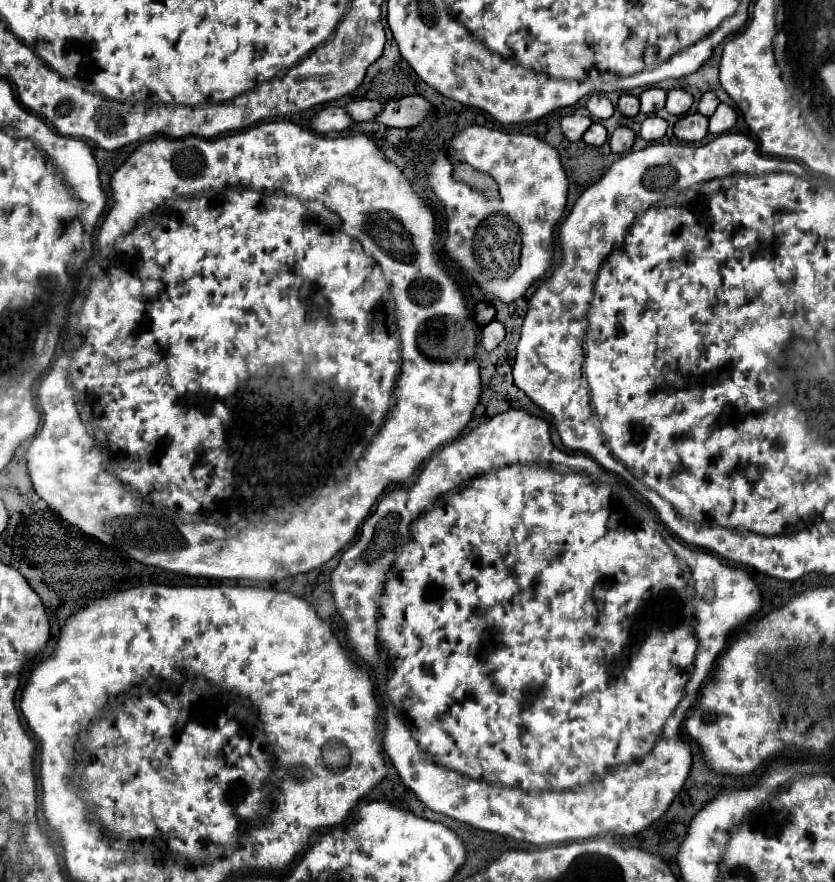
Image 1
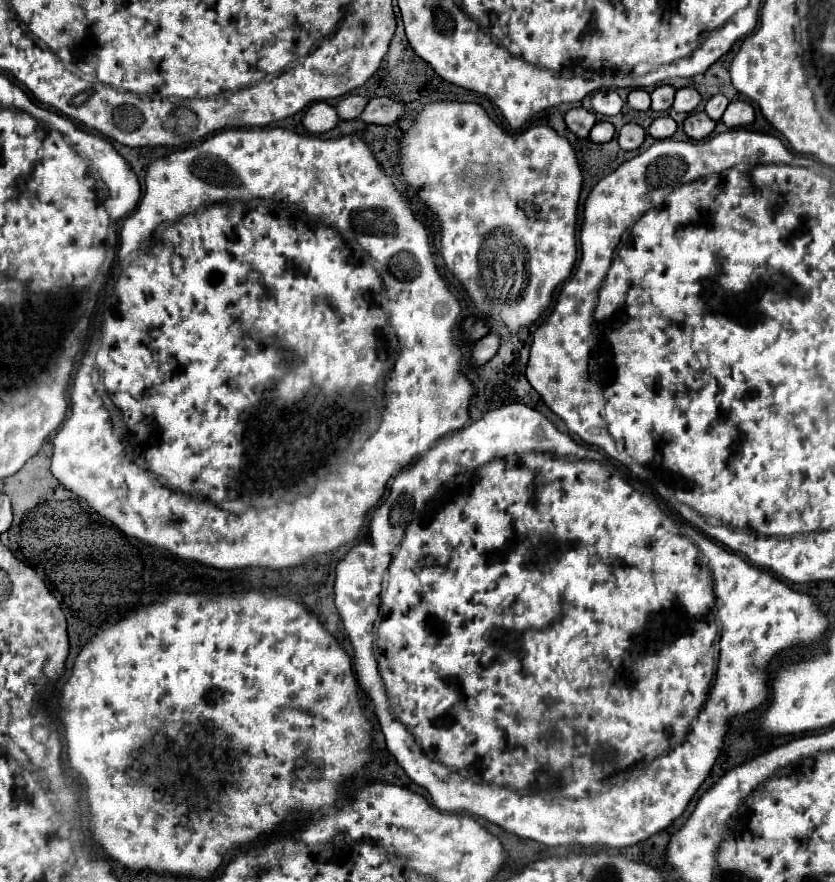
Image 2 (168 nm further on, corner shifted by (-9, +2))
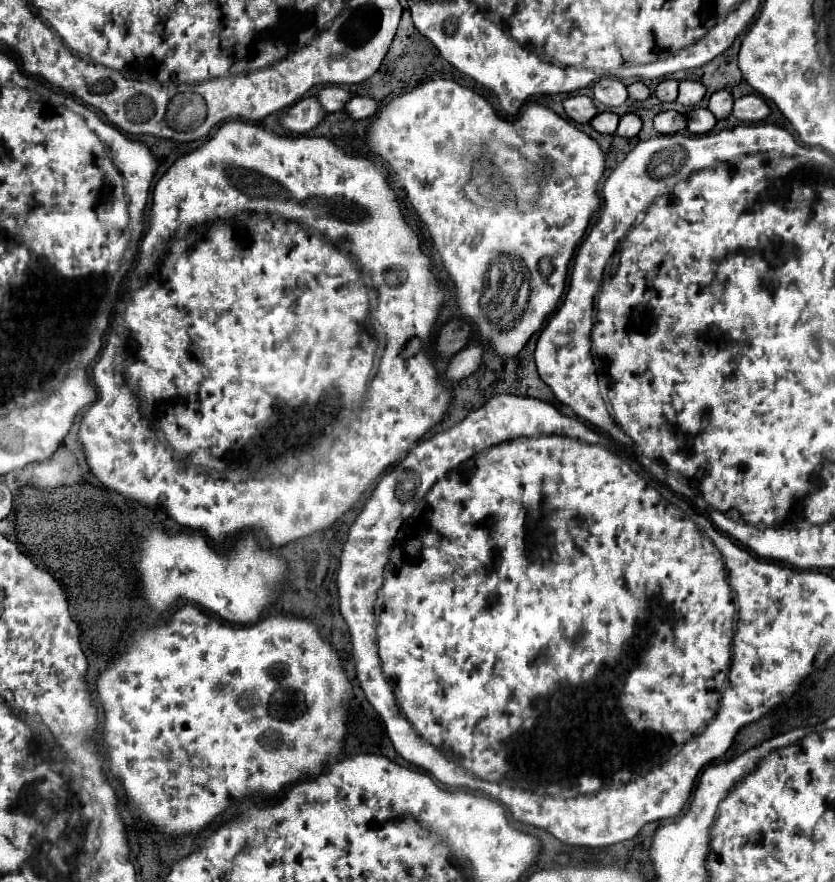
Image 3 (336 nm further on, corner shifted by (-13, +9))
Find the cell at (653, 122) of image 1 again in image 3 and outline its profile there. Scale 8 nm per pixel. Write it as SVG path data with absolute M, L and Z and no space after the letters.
M661 111L655 117L655 129L661 135L673 135L673 133L683 133L687 129L687 121L681 113L677 111Z

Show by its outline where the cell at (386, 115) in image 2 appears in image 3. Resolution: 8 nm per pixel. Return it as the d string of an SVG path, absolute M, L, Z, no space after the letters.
M351 97L345 103L345 113L353 119L367 119L373 117L377 111L377 101L371 97Z

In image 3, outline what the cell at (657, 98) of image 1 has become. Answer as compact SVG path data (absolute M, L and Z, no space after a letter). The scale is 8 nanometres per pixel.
M665 79L665 81L661 81L659 85L657 85L657 91L655 91L655 95L661 99L661 101L675 101L677 99L677 81L673 81L673 79Z

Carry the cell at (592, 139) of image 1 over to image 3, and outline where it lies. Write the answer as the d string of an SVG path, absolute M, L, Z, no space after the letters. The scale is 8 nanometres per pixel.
M605 111L605 113L597 113L591 121L593 129L599 131L599 133L615 133L617 125L619 125L619 115L611 113L611 111Z

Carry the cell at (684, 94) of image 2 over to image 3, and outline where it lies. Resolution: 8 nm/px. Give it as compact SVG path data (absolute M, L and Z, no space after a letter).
M681 81L679 83L679 97L677 97L677 101L681 105L693 107L703 97L705 97L705 85L703 83L699 83L699 81Z

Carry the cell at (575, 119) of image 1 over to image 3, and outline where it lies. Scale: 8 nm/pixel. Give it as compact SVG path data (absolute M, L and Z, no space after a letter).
M573 95L563 101L563 107L569 119L573 119L575 123L589 123L597 113L593 101L587 95Z

